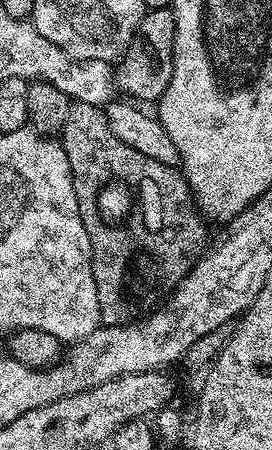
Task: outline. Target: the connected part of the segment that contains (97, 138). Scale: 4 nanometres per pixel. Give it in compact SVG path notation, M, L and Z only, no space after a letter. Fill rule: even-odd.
M72 102L69 117L65 117L61 142L78 179L79 198L85 204L83 220L88 233L92 236L91 264L93 281L97 281L99 314L102 322L107 325L134 323L156 305L162 304L178 287L179 282L193 270L195 262L203 256L209 246L208 220L195 203L195 195L191 191L191 186L187 184L182 170L179 167L161 165L145 153L137 153L137 149L125 145L125 141L121 141L121 137L117 137L109 127L107 117L99 117L97 123L97 107L88 103ZM104 179L123 179L123 183L127 183L123 191L131 191L131 204L135 205L132 211L120 207L116 213L109 207L99 205L108 203L107 199L99 199L99 183ZM122 218L131 219L131 227L126 227Z

